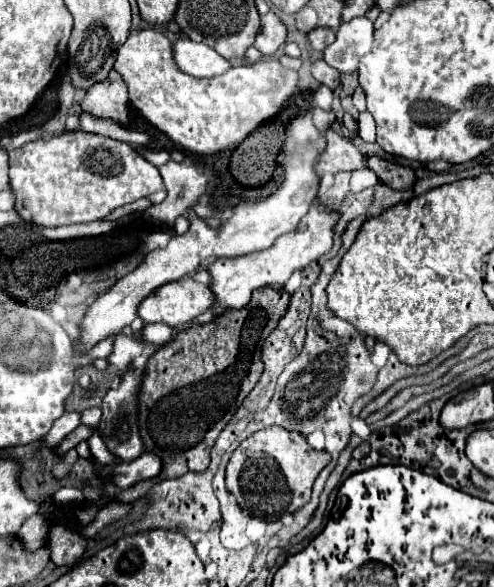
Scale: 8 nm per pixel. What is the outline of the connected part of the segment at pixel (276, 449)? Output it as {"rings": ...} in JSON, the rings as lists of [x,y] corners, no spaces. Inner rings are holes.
{"rings":[[[268,427],[234,449],[226,467],[226,487],[240,507],[258,515],[258,519],[278,519],[278,515],[294,513],[310,501],[312,485],[328,463],[330,455],[310,449],[304,435],[290,433],[282,427]]]}

